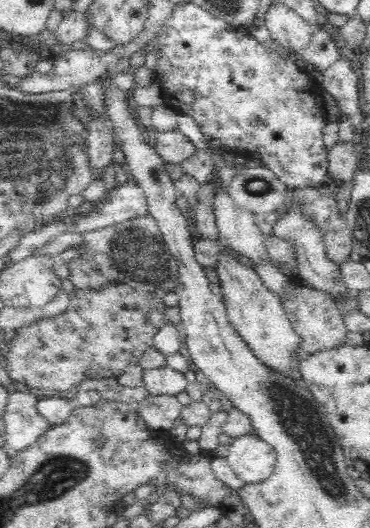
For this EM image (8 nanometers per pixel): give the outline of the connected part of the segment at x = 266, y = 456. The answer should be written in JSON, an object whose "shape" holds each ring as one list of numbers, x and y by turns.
{"shape":[[254,432,234,437,228,446,228,465,247,485,264,481,274,473,277,453]]}

